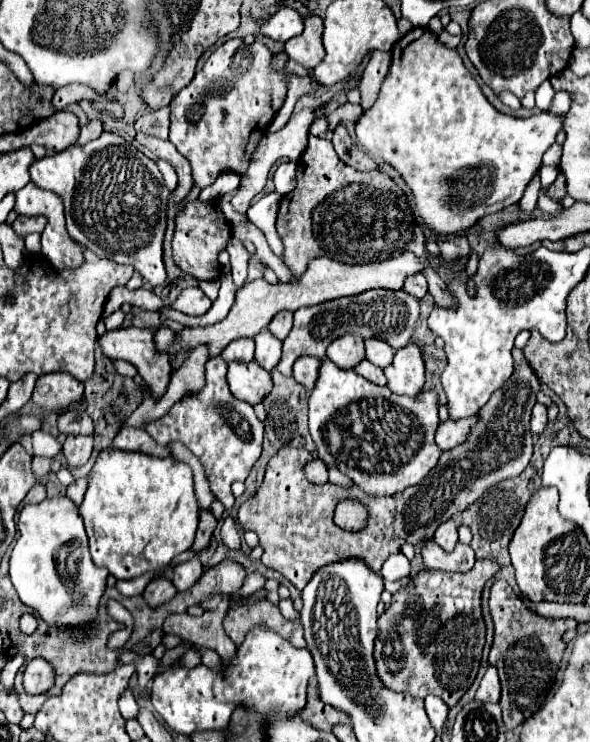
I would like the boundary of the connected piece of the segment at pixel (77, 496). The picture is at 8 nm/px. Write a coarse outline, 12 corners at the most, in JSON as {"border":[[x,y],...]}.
{"border":[[87,477],[71,483],[67,495],[75,505],[85,495]]}

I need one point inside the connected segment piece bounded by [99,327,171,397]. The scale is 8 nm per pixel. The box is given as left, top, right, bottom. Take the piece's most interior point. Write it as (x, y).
(133, 344)

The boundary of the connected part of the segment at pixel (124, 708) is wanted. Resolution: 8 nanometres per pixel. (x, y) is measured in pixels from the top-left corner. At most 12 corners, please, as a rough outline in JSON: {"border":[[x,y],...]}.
{"border":[[127,687],[119,699],[119,711],[125,719],[137,719],[139,705]]}

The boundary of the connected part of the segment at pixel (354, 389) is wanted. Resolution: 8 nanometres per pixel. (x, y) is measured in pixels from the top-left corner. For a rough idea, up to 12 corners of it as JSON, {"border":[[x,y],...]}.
{"border":[[327,357],[317,457],[365,493],[437,465],[437,393],[401,397]]}

